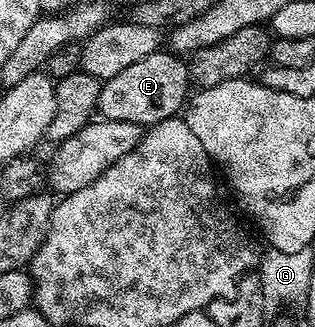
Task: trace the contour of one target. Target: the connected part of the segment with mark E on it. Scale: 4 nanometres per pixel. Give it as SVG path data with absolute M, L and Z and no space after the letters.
M168 49L157 50L151 56L143 56L136 64L123 68L123 72L104 79L97 105L100 117L107 122L134 122L142 128L154 126L182 113L191 89L190 63Z

